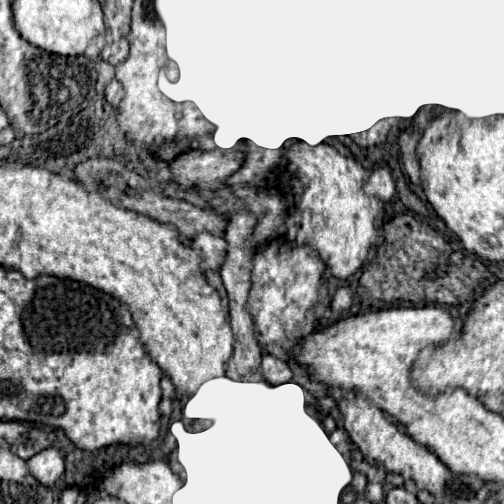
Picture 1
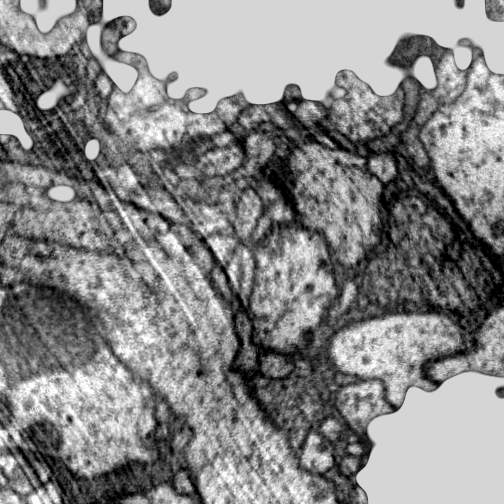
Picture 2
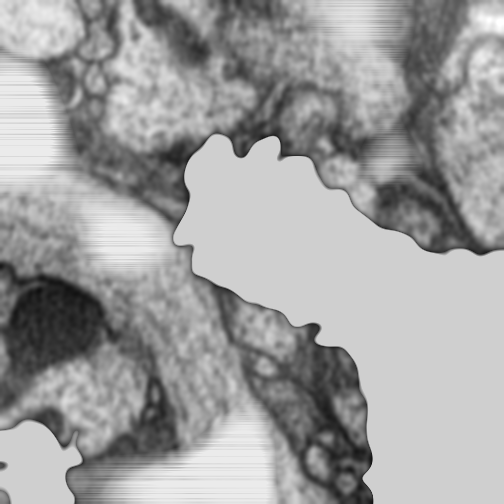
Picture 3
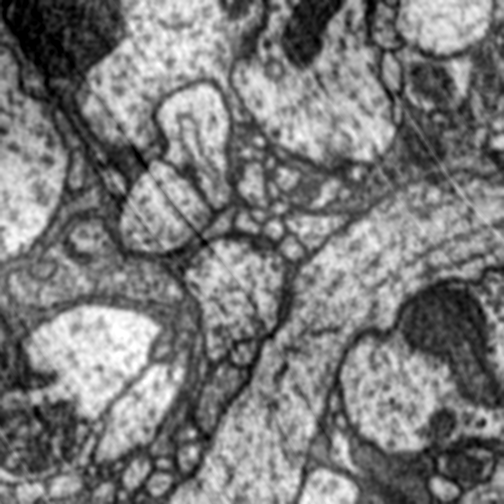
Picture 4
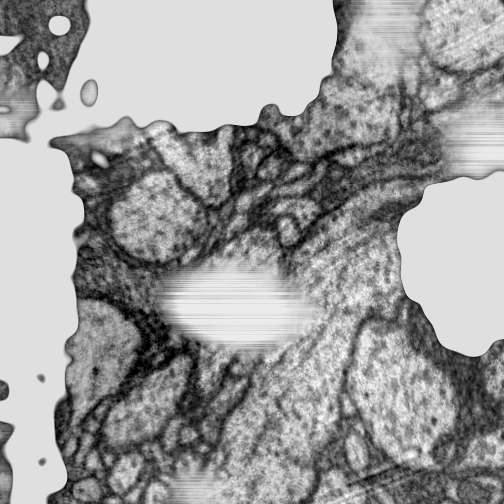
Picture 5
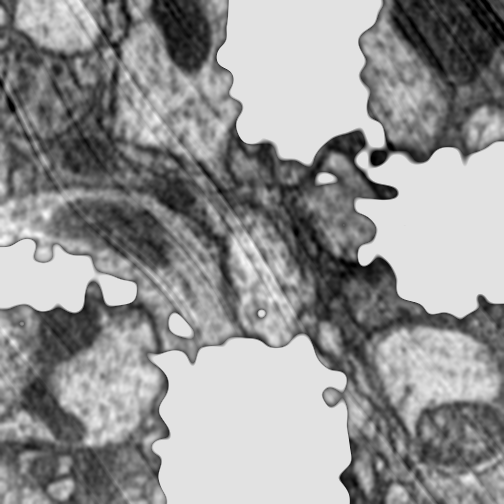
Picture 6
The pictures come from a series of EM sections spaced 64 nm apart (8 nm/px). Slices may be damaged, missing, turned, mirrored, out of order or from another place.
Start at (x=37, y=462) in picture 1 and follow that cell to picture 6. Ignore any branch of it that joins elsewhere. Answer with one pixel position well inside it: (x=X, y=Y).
(x=63, y=489)

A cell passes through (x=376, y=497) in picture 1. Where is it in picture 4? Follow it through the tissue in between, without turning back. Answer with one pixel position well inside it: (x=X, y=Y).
(x=135, y=474)

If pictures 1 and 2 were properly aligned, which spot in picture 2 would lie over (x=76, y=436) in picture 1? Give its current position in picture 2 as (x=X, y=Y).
(x=74, y=467)

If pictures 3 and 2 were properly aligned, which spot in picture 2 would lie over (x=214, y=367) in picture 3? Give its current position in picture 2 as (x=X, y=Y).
(x=223, y=376)

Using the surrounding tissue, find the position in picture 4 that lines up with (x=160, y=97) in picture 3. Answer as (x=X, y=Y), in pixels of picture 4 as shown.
(x=334, y=89)

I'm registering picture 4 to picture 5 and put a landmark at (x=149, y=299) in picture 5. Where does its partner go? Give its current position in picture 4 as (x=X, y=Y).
(x=148, y=289)

